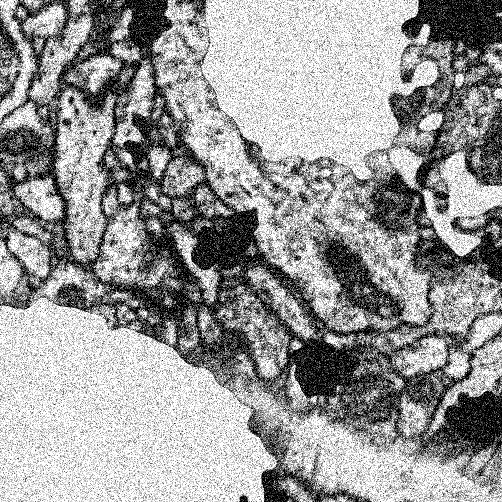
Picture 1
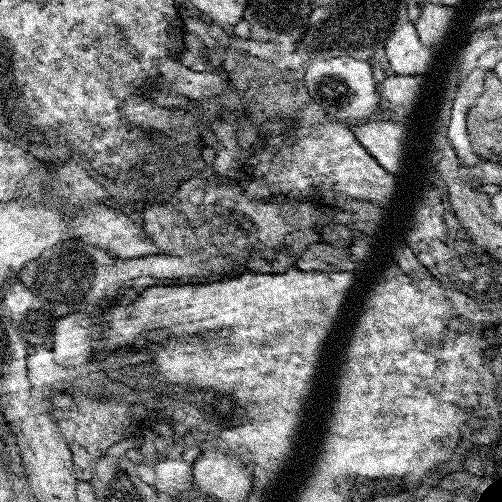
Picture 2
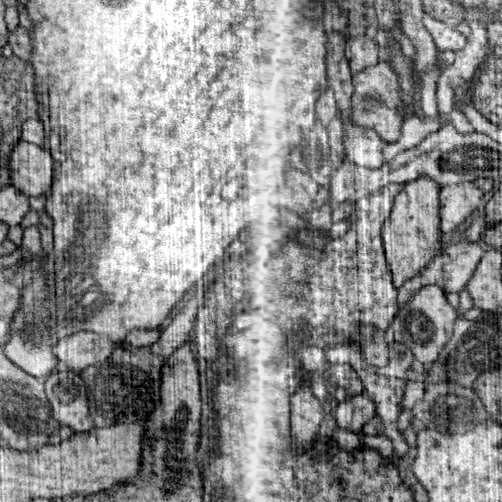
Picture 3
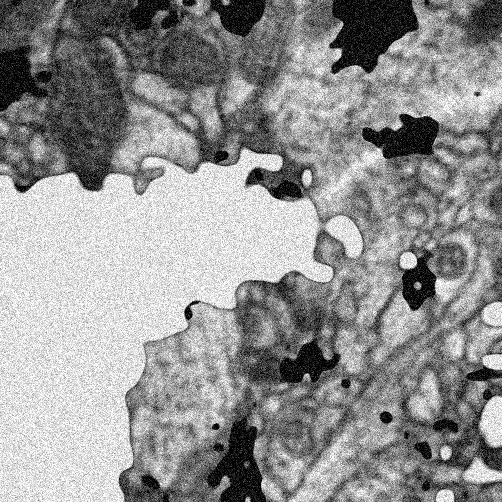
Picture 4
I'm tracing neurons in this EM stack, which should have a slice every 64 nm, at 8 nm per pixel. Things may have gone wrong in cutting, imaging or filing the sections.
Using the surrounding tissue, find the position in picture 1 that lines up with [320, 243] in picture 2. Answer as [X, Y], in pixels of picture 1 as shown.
[200, 216]

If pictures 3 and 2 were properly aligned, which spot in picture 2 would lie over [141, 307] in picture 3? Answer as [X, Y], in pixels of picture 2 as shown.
[157, 311]

